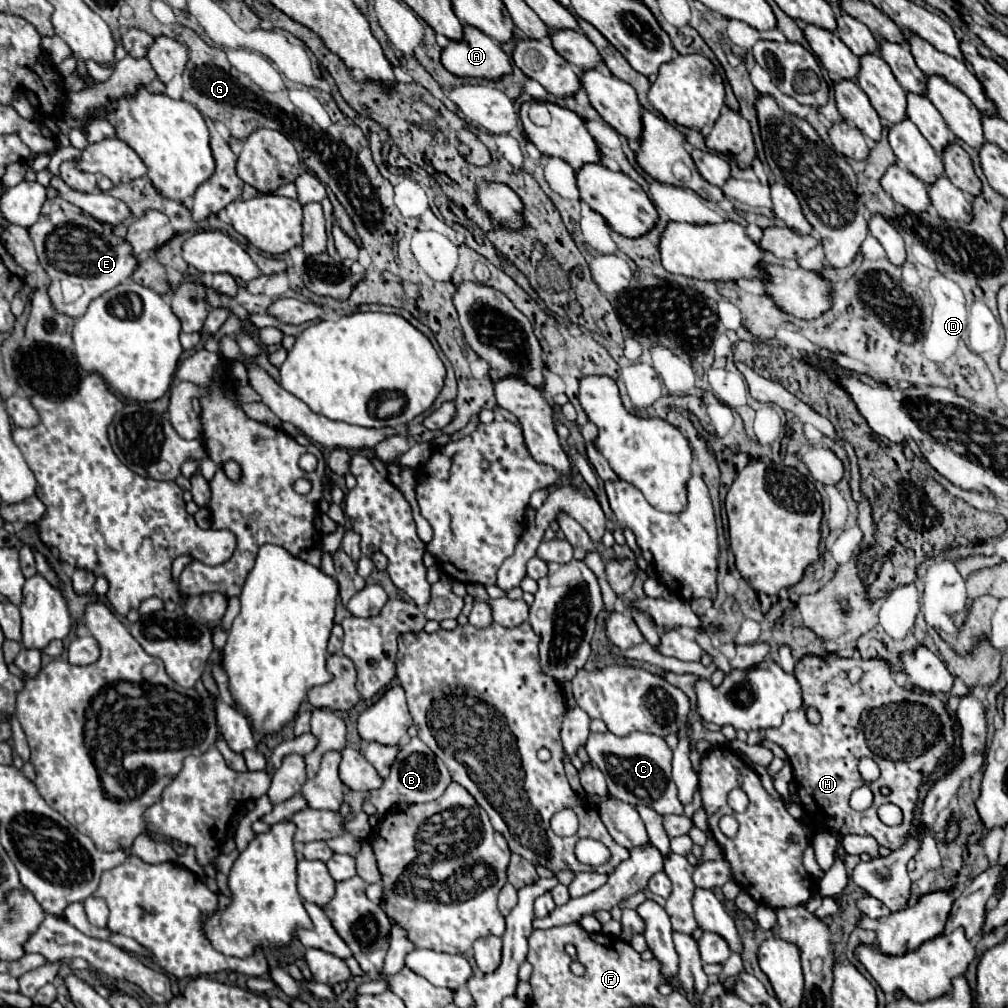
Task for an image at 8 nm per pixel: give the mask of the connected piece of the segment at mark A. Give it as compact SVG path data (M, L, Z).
M463 25L461 41L449 41L441 53L441 63L457 77L497 79L511 73L511 63L503 49L471 25Z

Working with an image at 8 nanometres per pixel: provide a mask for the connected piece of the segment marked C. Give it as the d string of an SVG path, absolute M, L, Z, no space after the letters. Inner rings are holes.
M591 733L587 737L585 749L603 771L607 779L609 793L631 805L645 805L657 813L683 815L683 803L677 797L677 785L671 777L671 757L673 751L663 737L651 733L631 733L627 737L617 737L613 733Z

